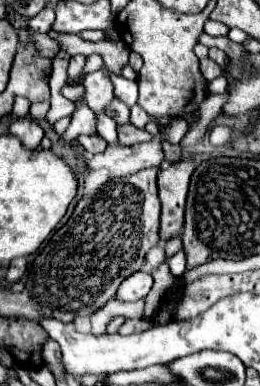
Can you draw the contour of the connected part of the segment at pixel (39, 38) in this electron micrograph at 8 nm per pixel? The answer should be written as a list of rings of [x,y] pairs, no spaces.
[[[32,33],[32,43],[36,45],[38,55],[48,57],[48,59],[52,59],[52,57],[60,51],[58,41],[56,41],[56,39],[52,39],[48,33]]]

